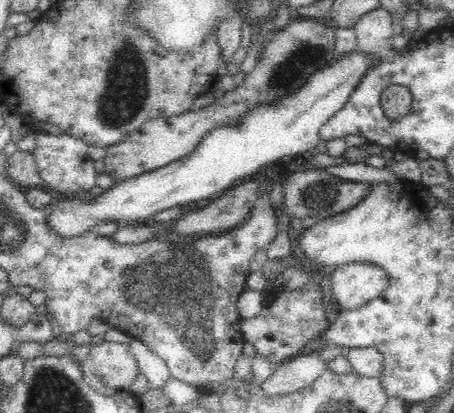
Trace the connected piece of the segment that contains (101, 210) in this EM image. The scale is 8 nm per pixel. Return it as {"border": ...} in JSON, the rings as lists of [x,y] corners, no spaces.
{"border":[[[356,50],[349,57],[336,59],[324,70],[312,73],[297,91],[282,97],[277,103],[255,106],[237,125],[211,130],[184,158],[144,174],[115,181],[108,190],[95,190],[87,195],[56,196],[53,204],[45,208],[48,229],[58,237],[72,238],[95,232],[95,227],[103,222],[122,226],[145,224],[161,210],[210,198],[220,190],[253,177],[284,156],[317,152],[322,141],[319,137],[321,126],[344,106],[360,78],[380,58]]]}

